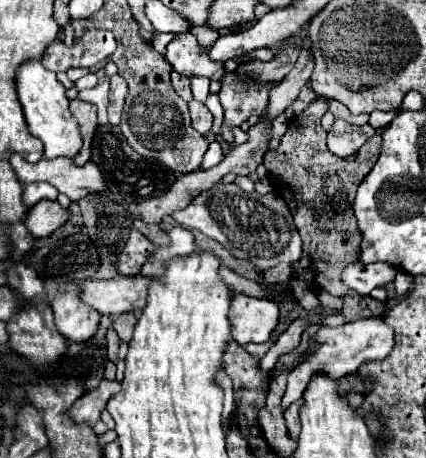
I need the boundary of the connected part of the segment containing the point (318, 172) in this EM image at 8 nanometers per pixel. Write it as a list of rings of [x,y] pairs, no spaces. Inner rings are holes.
[[[312,102],[300,116],[292,118],[286,134],[280,140],[276,150],[264,154],[264,166],[268,170],[268,180],[272,190],[280,194],[292,210],[294,224],[304,242],[304,258],[292,266],[292,276],[298,276],[310,284],[314,278],[318,288],[328,290],[334,296],[344,298],[344,316],[348,322],[362,320],[370,316],[380,316],[384,302],[374,300],[372,296],[360,296],[354,290],[346,288],[340,280],[340,274],[346,264],[358,260],[358,244],[362,242],[362,232],[358,230],[352,202],[358,190],[358,184],[374,168],[380,154],[380,134],[376,132],[366,146],[362,146],[354,160],[348,162],[330,154],[326,148],[326,130],[320,124],[322,114],[326,112],[326,102]]]

